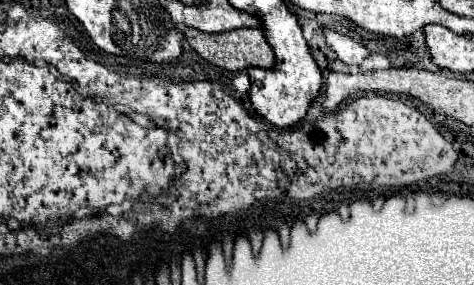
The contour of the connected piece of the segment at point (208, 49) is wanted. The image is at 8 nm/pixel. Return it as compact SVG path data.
M186 28L184 30L184 36L188 40L188 44L208 62L224 68L224 70L230 70L230 72L236 72L236 70L246 70L246 68L252 68L252 66L260 66L260 68L272 68L276 64L276 56L272 52L272 46L268 44L268 40L264 38L262 30L258 28L240 28L240 30L234 30L234 32L224 32L224 34L206 34L206 32L198 32L194 28Z

